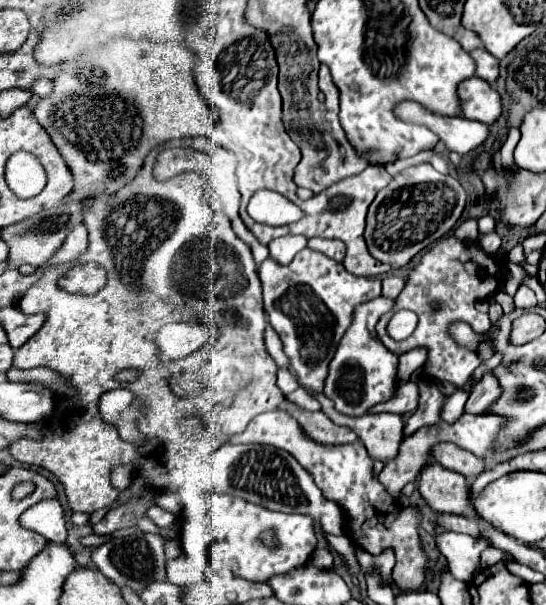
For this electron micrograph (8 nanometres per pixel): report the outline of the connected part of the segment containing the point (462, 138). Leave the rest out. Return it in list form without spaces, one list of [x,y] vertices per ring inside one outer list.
[[[410,101],[400,103],[396,107],[396,111],[398,111],[400,119],[430,127],[442,139],[442,143],[446,145],[448,151],[456,151],[450,152],[448,159],[457,167],[460,165],[461,155],[478,149],[490,137],[488,125],[470,121],[466,117],[430,115],[430,111],[422,111],[422,107],[418,107],[418,103],[410,103]]]

